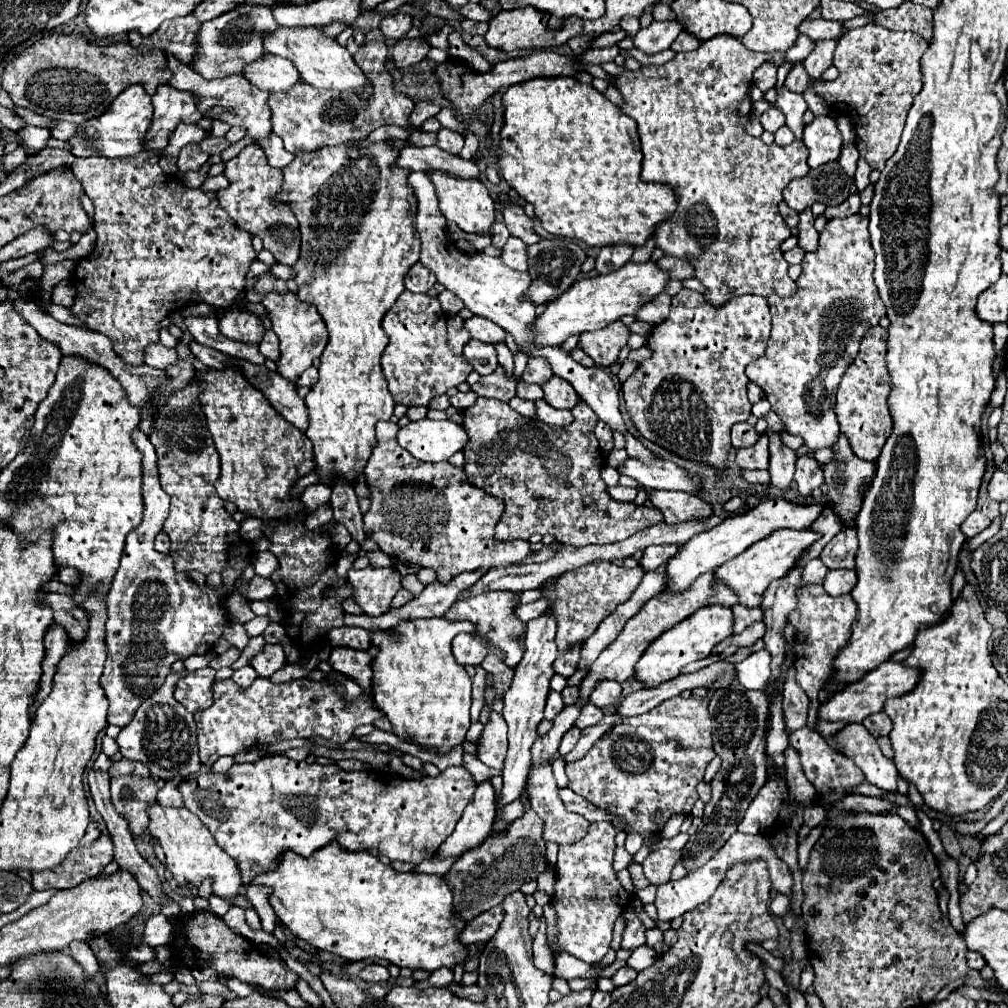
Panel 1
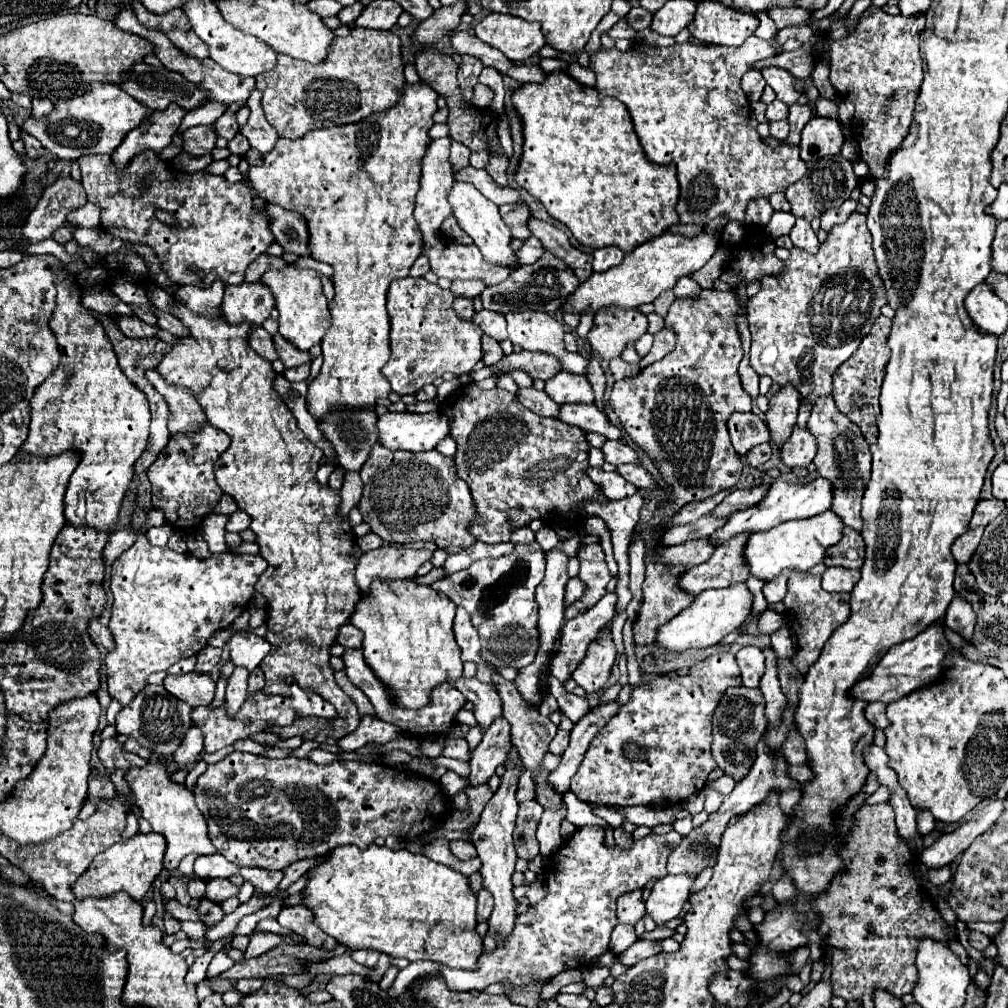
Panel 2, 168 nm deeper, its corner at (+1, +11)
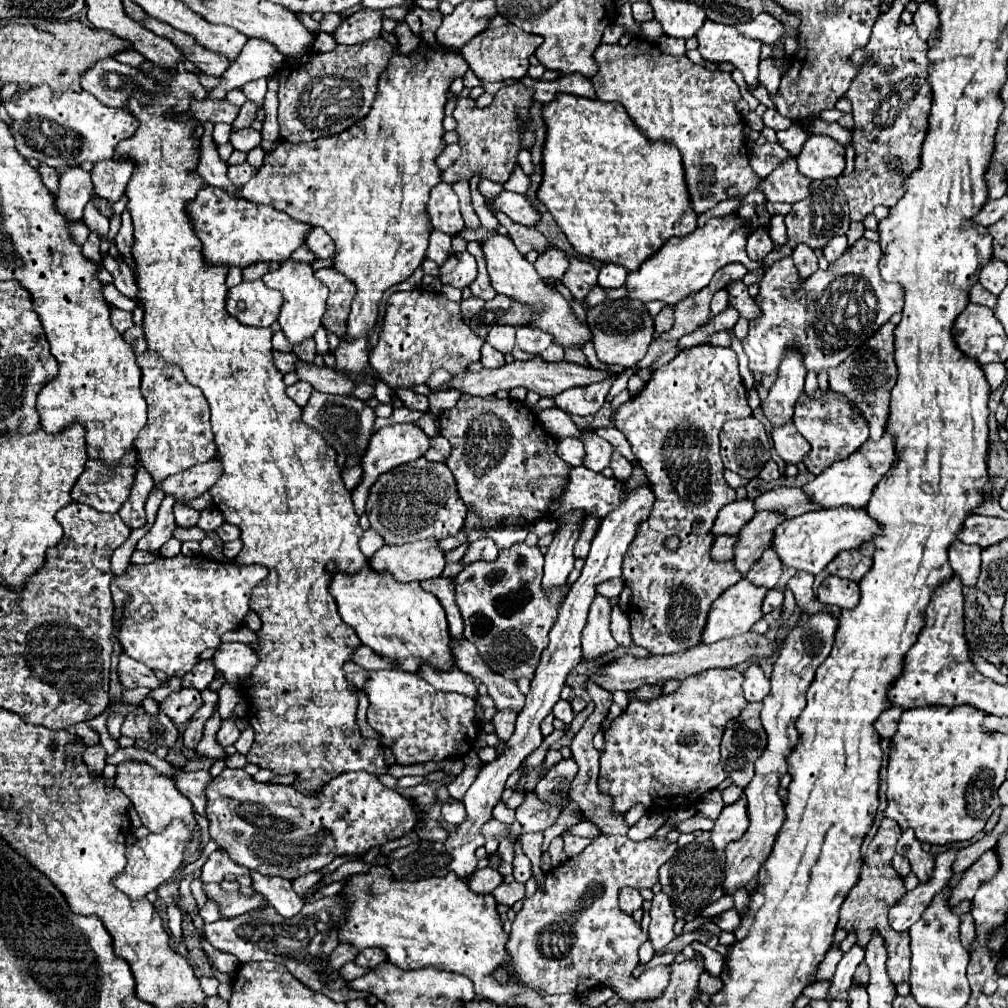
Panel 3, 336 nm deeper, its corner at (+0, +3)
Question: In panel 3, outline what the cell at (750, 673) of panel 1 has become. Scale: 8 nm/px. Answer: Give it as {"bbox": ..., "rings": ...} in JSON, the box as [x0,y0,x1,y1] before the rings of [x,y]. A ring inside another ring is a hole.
{"bbox":[744,664,770,702],"rings":[[[750,664],[744,674],[744,696],[748,702],[762,702],[770,694],[770,680],[764,676],[760,666]]]}

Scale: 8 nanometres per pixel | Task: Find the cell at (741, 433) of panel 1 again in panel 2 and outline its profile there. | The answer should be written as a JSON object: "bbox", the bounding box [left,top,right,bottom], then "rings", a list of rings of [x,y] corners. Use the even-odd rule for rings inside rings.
{"bbox":[727,412,769,454],"rings":[[[753,412],[733,414],[727,422],[727,428],[731,434],[731,444],[737,454],[747,454],[753,446],[769,442],[769,430],[765,422]]]}

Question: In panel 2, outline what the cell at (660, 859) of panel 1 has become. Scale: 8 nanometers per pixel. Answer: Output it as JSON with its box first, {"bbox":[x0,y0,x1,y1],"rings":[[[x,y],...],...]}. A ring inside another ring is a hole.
{"bbox":[441,826,681,992],"rings":[[[581,826],[577,832],[547,860],[545,872],[547,874],[547,888],[549,894],[537,904],[531,906],[527,914],[519,914],[515,922],[515,930],[507,938],[507,944],[503,948],[495,948],[491,954],[483,954],[477,962],[477,970],[453,970],[441,966],[441,976],[450,990],[467,992],[477,990],[482,992],[489,984],[511,980],[513,984],[523,984],[523,980],[539,978],[539,980],[551,980],[563,970],[581,968],[589,964],[593,958],[609,950],[609,936],[613,928],[617,926],[615,916],[615,902],[621,894],[633,892],[643,888],[649,880],[663,878],[667,874],[667,856],[677,848],[681,842],[681,836],[673,830],[669,834],[649,834],[637,842],[633,842],[631,850],[617,850],[617,846],[609,848],[605,844],[605,830],[601,826]]]}

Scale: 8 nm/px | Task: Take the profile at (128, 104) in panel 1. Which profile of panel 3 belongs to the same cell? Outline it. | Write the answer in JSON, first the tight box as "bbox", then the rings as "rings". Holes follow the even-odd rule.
{"bbox":[4,84,138,168],"rings":[[[46,84],[32,86],[28,90],[18,90],[14,96],[4,100],[4,108],[12,118],[10,132],[16,140],[16,150],[24,158],[36,158],[38,162],[52,166],[52,168],[80,166],[84,160],[90,160],[94,164],[108,160],[114,156],[116,144],[120,140],[130,138],[138,128],[138,120],[134,116],[130,116],[130,112],[124,108],[102,106],[90,92],[62,92],[58,98],[58,96],[54,96],[54,92],[50,88],[46,88]]]}

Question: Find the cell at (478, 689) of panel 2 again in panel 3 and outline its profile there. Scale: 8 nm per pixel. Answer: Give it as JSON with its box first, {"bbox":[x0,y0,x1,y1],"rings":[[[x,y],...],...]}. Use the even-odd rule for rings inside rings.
{"bbox":[418,664,478,698],"rings":[[[426,664],[426,668],[422,668],[422,672],[418,672],[428,684],[432,684],[438,690],[444,692],[460,692],[466,694],[470,698],[478,696],[478,688],[472,680],[472,676],[466,676],[462,670],[452,668],[448,672],[440,672],[436,668],[430,668],[430,664]]]}

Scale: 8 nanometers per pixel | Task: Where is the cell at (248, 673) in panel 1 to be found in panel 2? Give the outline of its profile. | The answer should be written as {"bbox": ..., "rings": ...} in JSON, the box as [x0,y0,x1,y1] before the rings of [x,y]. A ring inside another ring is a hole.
{"bbox":[227,668,249,714],"rings":[[[235,668],[233,674],[229,676],[229,684],[227,684],[227,708],[229,714],[235,714],[239,710],[239,706],[243,704],[243,700],[247,698],[247,682],[249,682],[249,670],[247,668]]]}

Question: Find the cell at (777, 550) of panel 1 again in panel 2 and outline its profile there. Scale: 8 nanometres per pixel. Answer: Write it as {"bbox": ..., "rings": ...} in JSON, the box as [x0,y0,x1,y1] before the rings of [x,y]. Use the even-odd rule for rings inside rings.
{"bbox":[743,510,843,582],"rings":[[[831,510],[823,512],[821,516],[807,518],[807,520],[791,520],[791,522],[779,524],[777,528],[755,532],[753,536],[749,536],[743,548],[743,560],[749,572],[755,574],[761,582],[771,582],[783,570],[803,570],[805,572],[813,568],[815,564],[823,562],[825,548],[841,540],[841,530],[843,530],[843,522]]]}

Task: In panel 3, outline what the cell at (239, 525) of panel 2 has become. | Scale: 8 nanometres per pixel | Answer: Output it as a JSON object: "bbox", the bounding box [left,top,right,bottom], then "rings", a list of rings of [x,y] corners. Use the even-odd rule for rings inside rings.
{"bbox":[214,522,240,542],"rings":[[[226,522],[222,526],[218,526],[214,532],[218,534],[218,538],[222,542],[230,542],[230,540],[236,540],[240,536],[240,530],[236,526],[232,526],[232,524],[226,524]]]}

